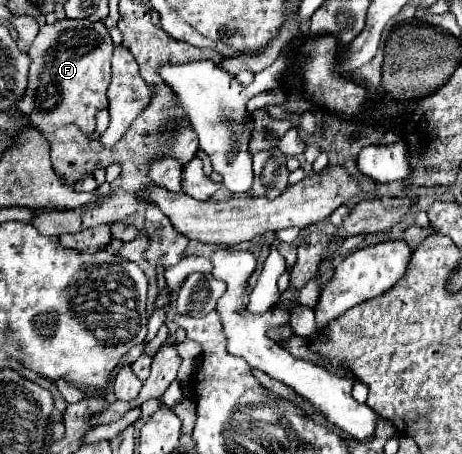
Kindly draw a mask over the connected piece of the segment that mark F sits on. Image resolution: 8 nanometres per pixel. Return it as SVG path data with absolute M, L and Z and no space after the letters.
M64 18L52 26L40 26L38 36L28 50L32 64L28 90L22 102L18 102L20 112L46 134L68 124L76 124L82 132L92 134L96 128L96 112L106 108L112 52L114 44L104 22Z

